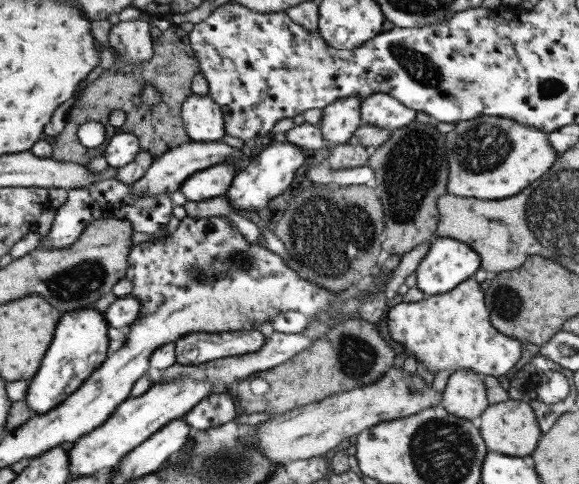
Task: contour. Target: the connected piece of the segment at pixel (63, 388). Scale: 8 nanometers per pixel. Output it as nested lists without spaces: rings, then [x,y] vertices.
[[[94,306],[62,314],[56,326],[54,340],[42,360],[38,374],[30,380],[26,397],[24,397],[34,415],[51,411],[62,404],[106,360],[111,353],[109,328],[104,313],[98,312]]]

